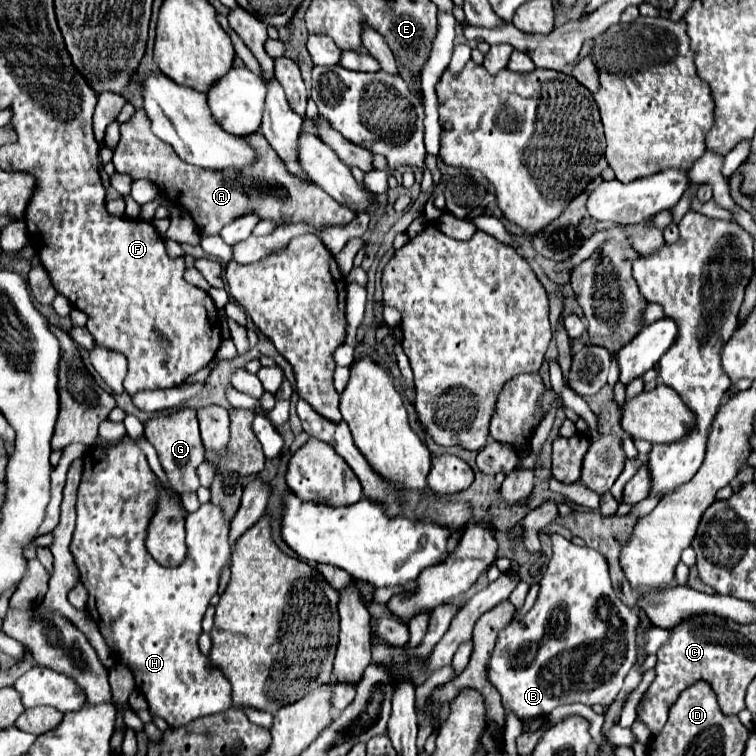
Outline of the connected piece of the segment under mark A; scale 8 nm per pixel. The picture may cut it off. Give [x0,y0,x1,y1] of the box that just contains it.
[113,109,355,235]

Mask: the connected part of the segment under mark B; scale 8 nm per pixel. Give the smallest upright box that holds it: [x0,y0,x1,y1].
[489,533,637,719]

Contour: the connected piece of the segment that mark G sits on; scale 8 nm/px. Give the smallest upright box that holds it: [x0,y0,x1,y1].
[145,409,205,493]

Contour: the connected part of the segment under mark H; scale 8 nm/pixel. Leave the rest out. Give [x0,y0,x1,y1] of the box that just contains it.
[71,441,233,727]

